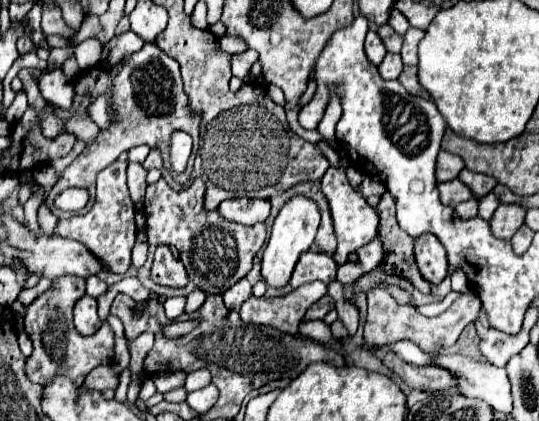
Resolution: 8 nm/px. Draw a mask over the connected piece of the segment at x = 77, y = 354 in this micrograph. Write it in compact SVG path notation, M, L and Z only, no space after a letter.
M64 275L52 281L50 289L46 289L42 295L38 295L32 305L26 309L24 315L24 329L34 345L32 357L26 361L26 373L34 383L46 383L46 375L54 375L54 371L70 371L78 383L84 383L86 375L98 367L98 365L112 365L114 361L114 331L108 325L107 317L110 314L112 301L118 293L130 295L137 305L146 305L146 301L152 297L136 277L126 277L118 283L109 286L108 291L97 298L98 316L102 322L98 333L94 337L82 337L74 329L73 308L75 303L84 295L86 283L82 277Z

